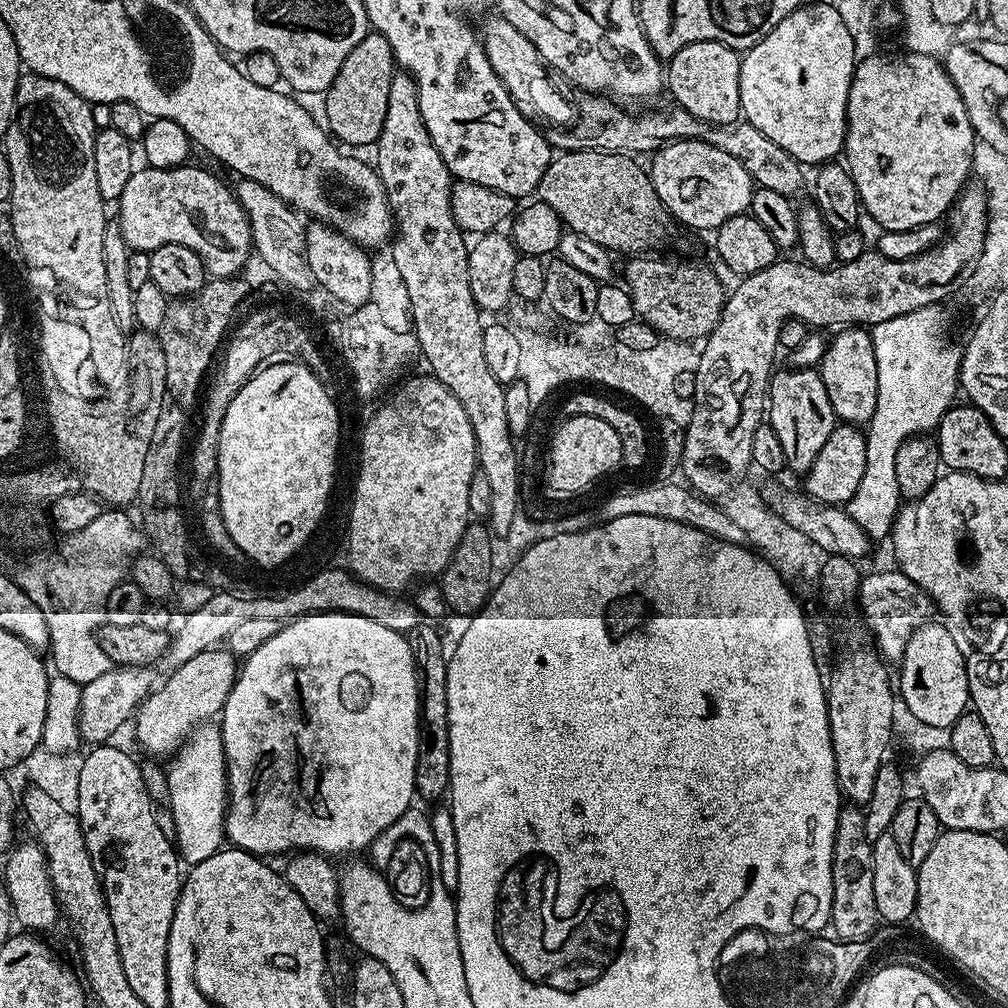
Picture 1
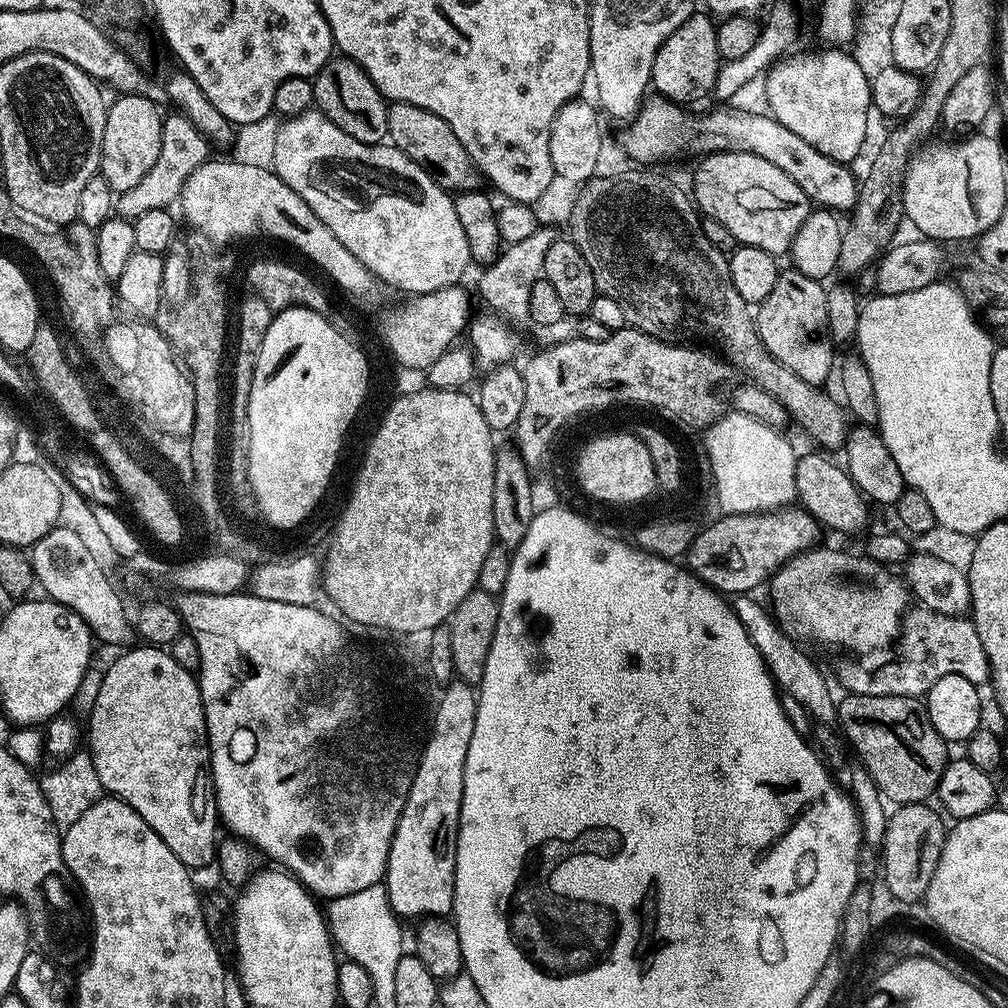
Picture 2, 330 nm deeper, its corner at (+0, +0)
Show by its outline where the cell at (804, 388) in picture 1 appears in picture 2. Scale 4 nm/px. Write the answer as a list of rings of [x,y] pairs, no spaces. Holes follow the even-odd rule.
[[[795,270],[781,271],[778,282],[774,282],[774,290],[765,298],[754,312],[756,333],[762,338],[766,350],[782,366],[794,370],[802,382],[810,382],[814,386],[827,385],[828,375],[833,375],[834,360],[832,364],[833,341],[830,339],[828,323],[826,322],[826,298],[828,297],[825,285],[821,281],[810,278],[806,274]]]

